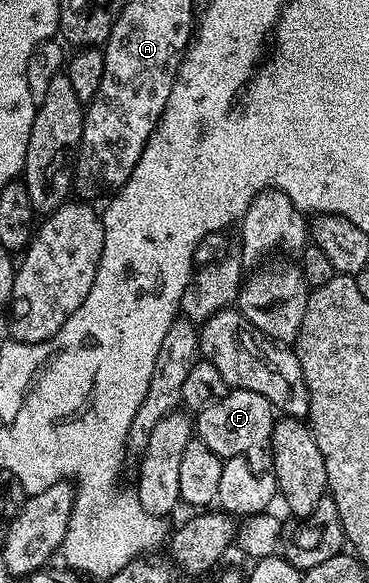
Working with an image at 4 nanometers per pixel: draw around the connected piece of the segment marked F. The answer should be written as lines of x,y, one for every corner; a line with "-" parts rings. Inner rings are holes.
232,388
221,399
198,411
194,418
194,430
199,441
204,442
218,457
244,458
250,468
268,472
272,468
272,433
277,421
272,402
266,400
266,396

